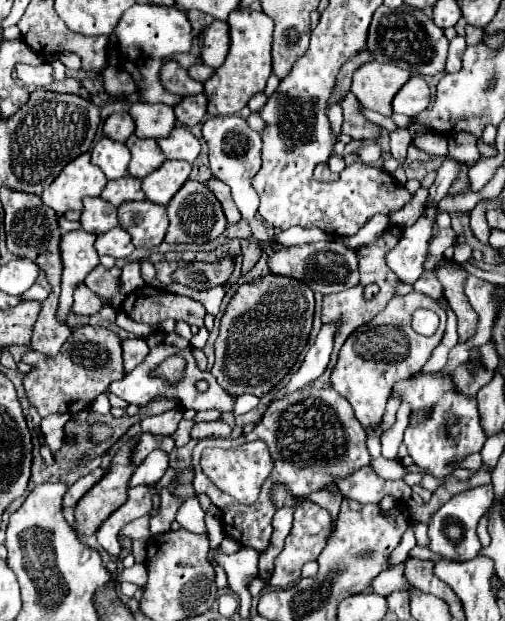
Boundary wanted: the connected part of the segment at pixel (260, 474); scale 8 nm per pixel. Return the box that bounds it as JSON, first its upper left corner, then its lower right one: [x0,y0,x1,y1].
[201,441,273,505]

